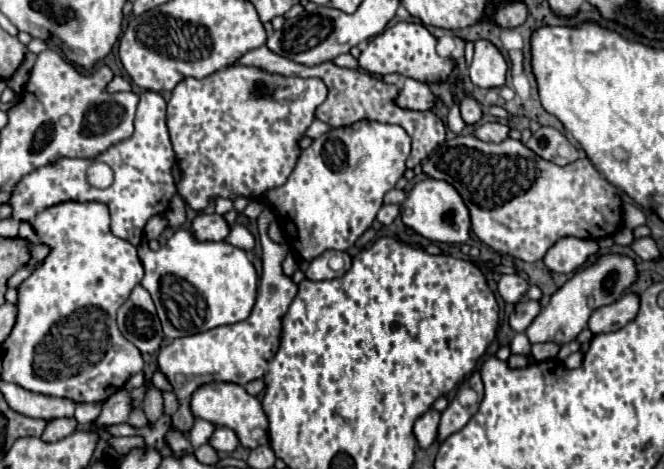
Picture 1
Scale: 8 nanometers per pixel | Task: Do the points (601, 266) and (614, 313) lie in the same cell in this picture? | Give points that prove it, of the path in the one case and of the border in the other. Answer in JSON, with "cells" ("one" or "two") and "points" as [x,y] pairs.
{"cells":"two","points":[[587,327],[591,314],[597,308],[614,304],[627,292]]}

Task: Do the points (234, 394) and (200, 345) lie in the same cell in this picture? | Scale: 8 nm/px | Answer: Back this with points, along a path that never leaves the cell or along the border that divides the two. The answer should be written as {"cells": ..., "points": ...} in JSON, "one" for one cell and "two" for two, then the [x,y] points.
{"cells":"two","points":[[194,417],[189,404],[191,394],[199,386],[209,382],[232,382],[233,384],[245,387]]}

